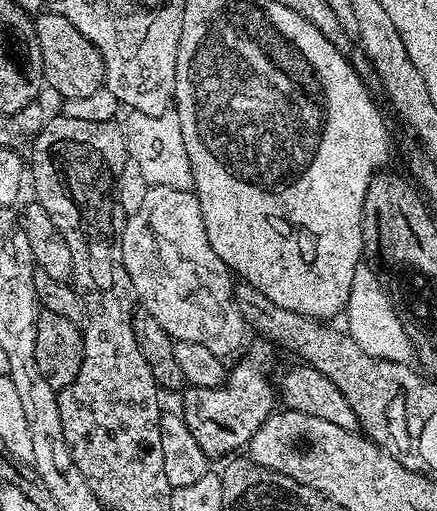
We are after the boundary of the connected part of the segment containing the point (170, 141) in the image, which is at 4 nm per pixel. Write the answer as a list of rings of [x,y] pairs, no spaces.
[[[169,110],[161,116],[151,116],[141,112],[129,111],[128,121],[123,121],[124,138],[128,142],[130,158],[138,162],[142,175],[149,186],[170,186],[174,190],[193,191],[192,167],[186,154],[186,146],[182,142],[182,126],[179,115]]]

